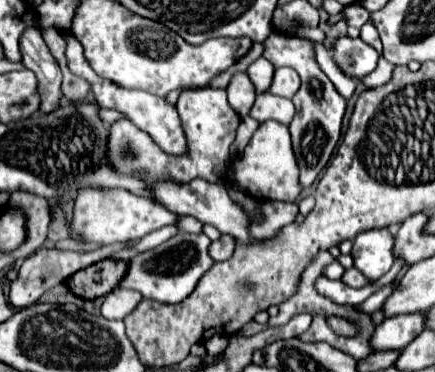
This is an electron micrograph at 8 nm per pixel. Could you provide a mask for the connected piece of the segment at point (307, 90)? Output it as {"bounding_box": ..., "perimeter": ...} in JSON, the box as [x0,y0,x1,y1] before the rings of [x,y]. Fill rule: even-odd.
{"bounding_box":[263,32,345,188],"perimeter":[[[271,32],[271,36],[265,40],[265,52],[263,56],[273,64],[273,66],[289,66],[301,76],[301,88],[293,96],[293,104],[297,108],[297,116],[289,124],[291,140],[293,140],[293,150],[295,158],[301,170],[301,184],[309,188],[319,172],[325,168],[329,162],[339,136],[341,136],[341,120],[345,114],[345,100],[339,96],[331,80],[321,72],[317,60],[315,60],[315,44],[311,40],[301,40],[295,36],[283,36],[279,32]]]}

